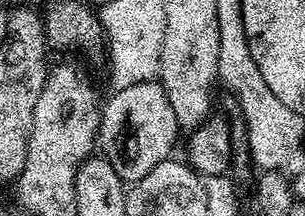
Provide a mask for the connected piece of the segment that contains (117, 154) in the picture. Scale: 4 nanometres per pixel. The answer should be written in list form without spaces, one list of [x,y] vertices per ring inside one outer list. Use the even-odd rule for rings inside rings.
[[[159,80],[134,83],[134,87],[115,90],[108,102],[100,109],[98,130],[99,152],[118,173],[121,181],[135,183],[142,180],[160,161],[167,160],[180,135],[177,116],[166,98]]]

